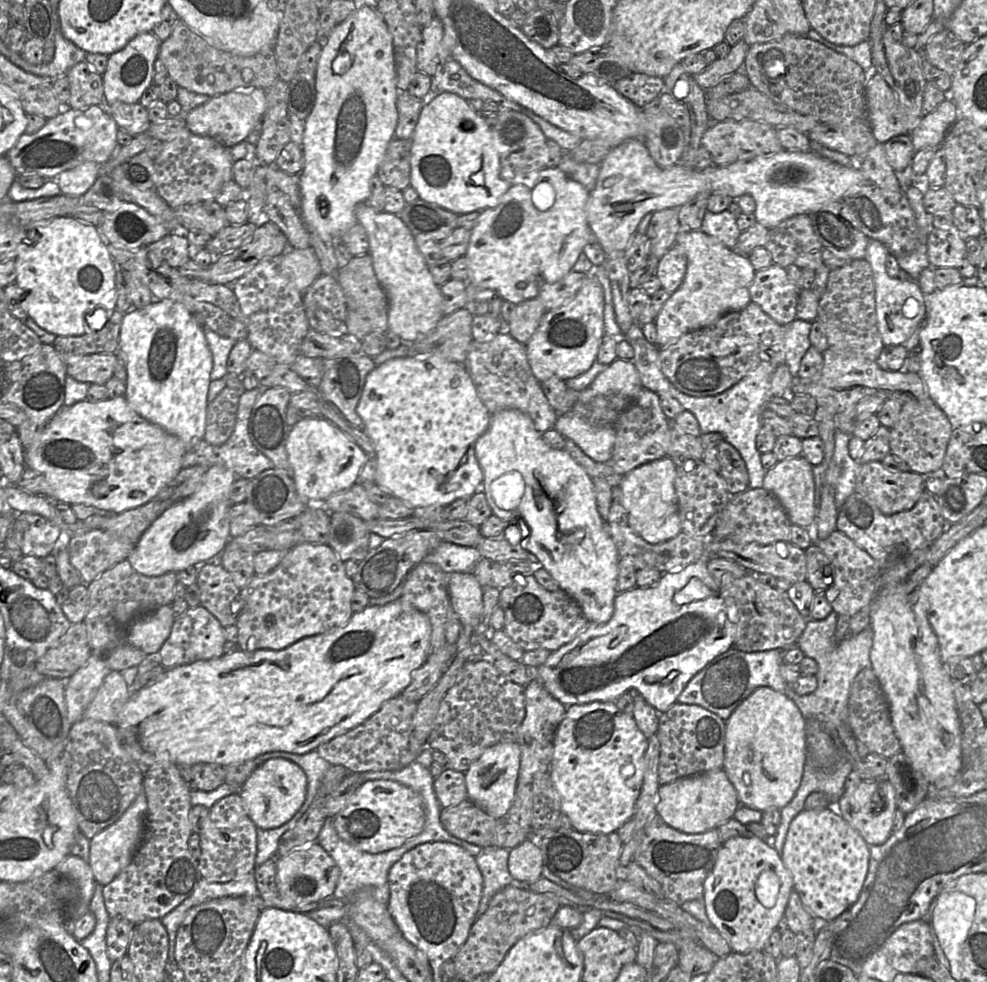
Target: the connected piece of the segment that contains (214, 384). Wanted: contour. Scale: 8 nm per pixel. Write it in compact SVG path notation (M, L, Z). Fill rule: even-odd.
M192 314L195 321L202 328L207 344L213 357L213 368L211 371L211 382L208 389L208 404L226 387L224 377L227 371L228 356L235 345L235 339L221 336L210 329L204 321L202 314Z

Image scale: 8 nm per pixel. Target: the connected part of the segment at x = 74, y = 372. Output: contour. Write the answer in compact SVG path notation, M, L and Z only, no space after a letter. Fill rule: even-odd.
M116 353L77 356L67 364L67 376L79 382L102 384L114 376Z

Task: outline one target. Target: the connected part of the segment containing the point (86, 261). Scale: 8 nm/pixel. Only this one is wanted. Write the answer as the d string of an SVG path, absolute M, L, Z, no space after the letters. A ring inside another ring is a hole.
M72 217L42 220L29 228L15 258L15 283L23 291L22 307L28 316L54 335L81 336L92 331L85 316L93 311L93 329L100 329L108 318L106 311L115 309L117 301L113 258L107 245L96 226ZM96 314L101 315L98 320Z

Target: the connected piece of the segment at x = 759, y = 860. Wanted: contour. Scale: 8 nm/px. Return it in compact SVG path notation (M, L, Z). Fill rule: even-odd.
M753 834L727 839L704 881L703 899L712 925L728 941L732 951L764 951L793 890L793 879L776 849Z

